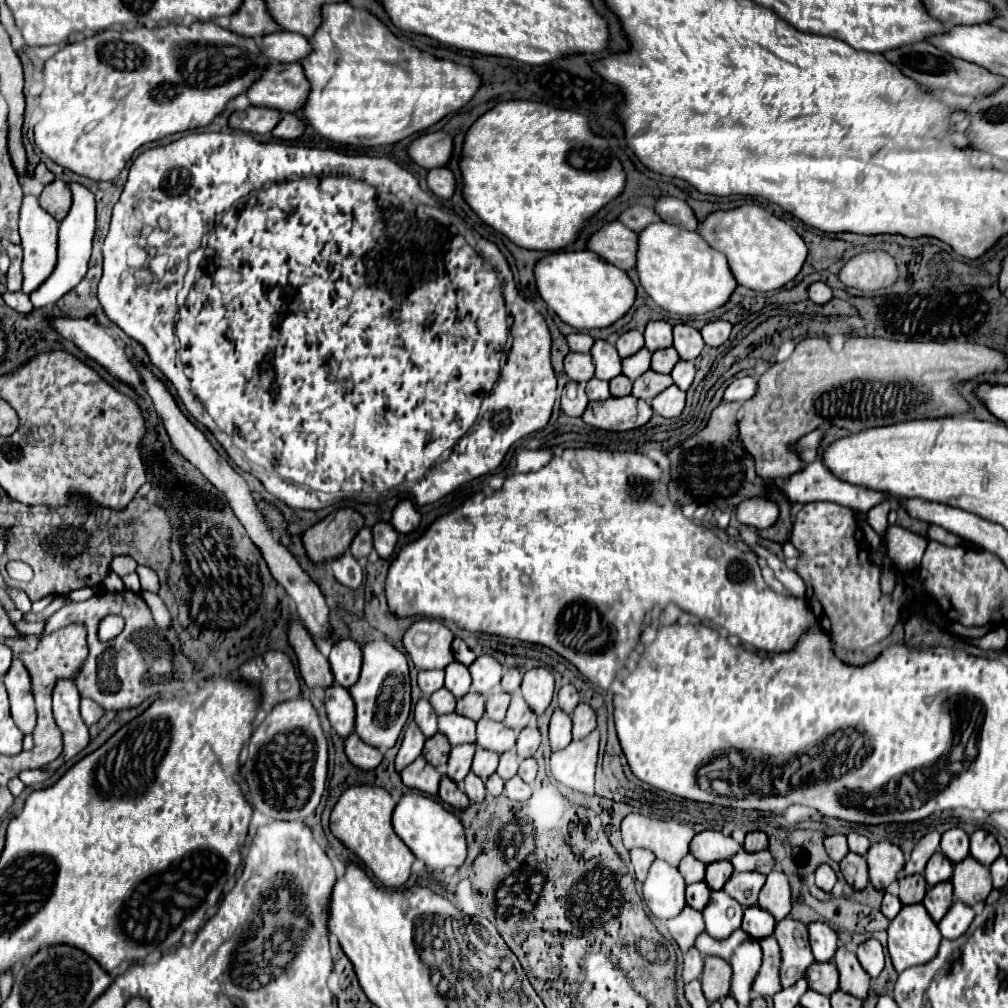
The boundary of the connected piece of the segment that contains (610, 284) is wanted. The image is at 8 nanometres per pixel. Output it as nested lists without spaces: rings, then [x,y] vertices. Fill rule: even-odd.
[[[577,250],[577,252],[551,252],[537,260],[535,268],[535,282],[541,298],[545,304],[569,326],[577,330],[589,330],[589,328],[605,328],[613,324],[617,318],[621,318],[635,300],[635,286],[629,280],[629,276],[595,256],[591,250]]]

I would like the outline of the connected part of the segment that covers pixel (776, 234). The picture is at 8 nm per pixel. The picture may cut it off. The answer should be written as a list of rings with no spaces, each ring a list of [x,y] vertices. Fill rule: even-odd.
[[[743,204],[733,210],[715,210],[697,224],[697,234],[717,252],[727,256],[731,274],[739,286],[769,292],[785,286],[801,270],[807,246],[803,238],[781,218],[755,204]]]

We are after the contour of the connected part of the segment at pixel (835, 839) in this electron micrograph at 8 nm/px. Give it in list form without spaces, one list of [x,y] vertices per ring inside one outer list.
[[[843,834],[827,836],[823,844],[825,844],[827,854],[829,854],[829,856],[831,856],[831,860],[835,860],[835,862],[841,862],[841,860],[845,858],[845,854],[849,852],[849,848],[847,848],[847,840],[845,840],[845,836],[843,836]]]

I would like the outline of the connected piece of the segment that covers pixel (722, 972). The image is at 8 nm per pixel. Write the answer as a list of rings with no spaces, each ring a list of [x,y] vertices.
[[[705,956],[703,966],[705,968],[701,976],[701,988],[707,1000],[715,1002],[719,998],[725,998],[729,994],[731,984],[731,966],[717,956]]]

